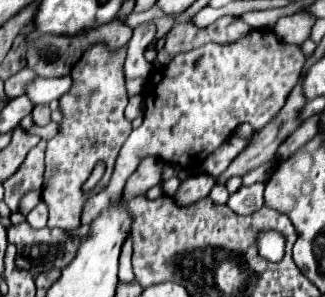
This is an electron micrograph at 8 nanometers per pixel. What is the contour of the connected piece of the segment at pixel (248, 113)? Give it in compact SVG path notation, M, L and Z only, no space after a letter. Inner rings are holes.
M250 30L232 44L210 42L174 56L168 66L154 70L144 86L144 94L150 94L144 98L144 122L140 128L132 130L124 142L108 186L98 194L88 196L80 214L80 224L88 224L104 206L108 206L108 202L112 202L112 198L120 198L120 190L124 190L126 180L132 176L144 156L156 156L168 164L190 168L208 158L226 138L234 134L240 124L250 124L254 130L264 128L284 108L288 94L302 74L304 62L306 56L302 54L300 46L280 42L272 30Z

